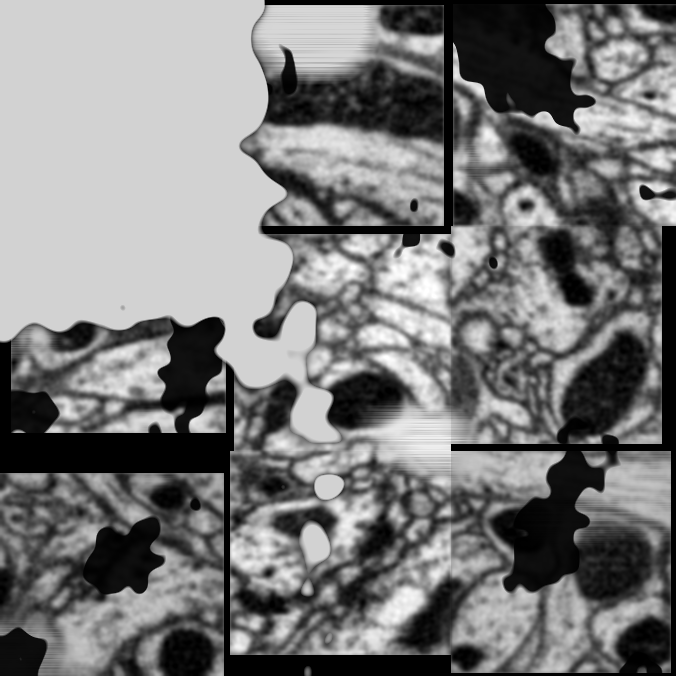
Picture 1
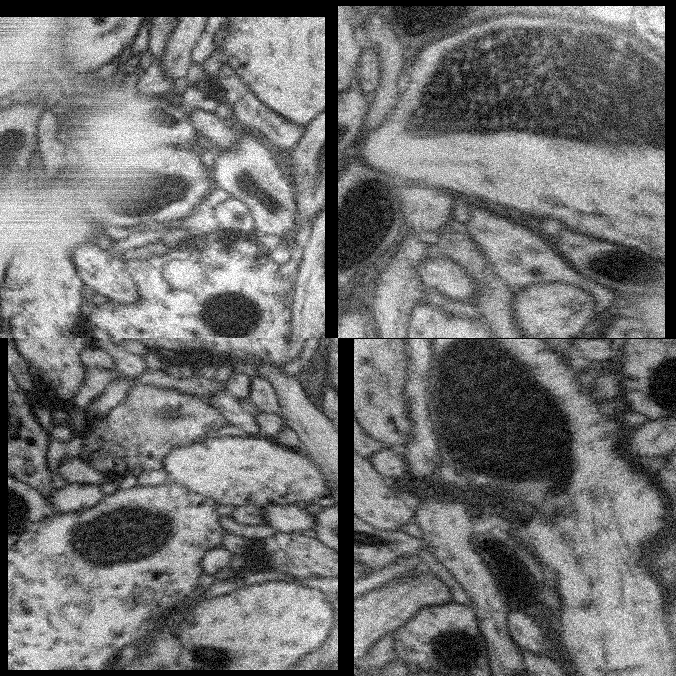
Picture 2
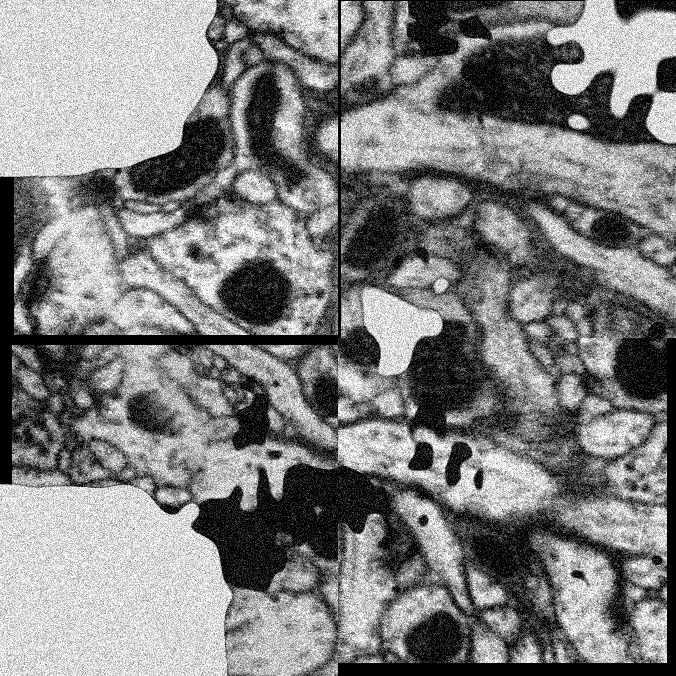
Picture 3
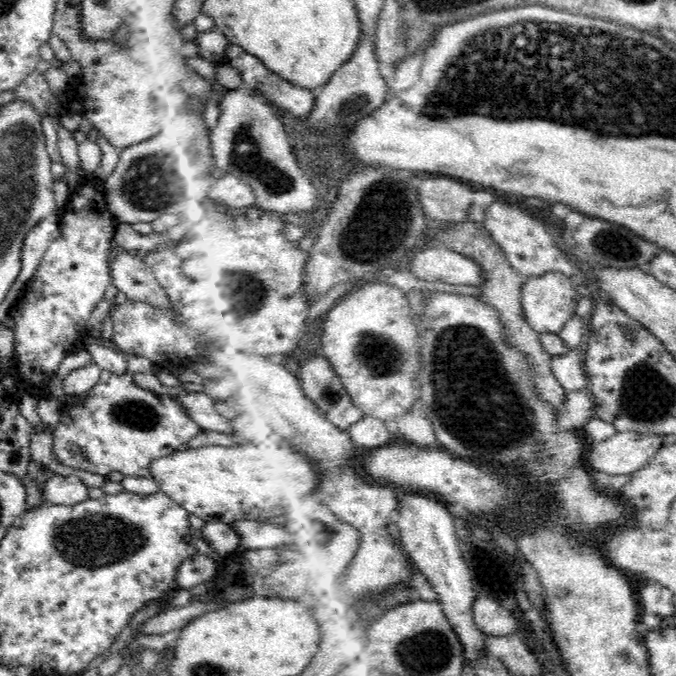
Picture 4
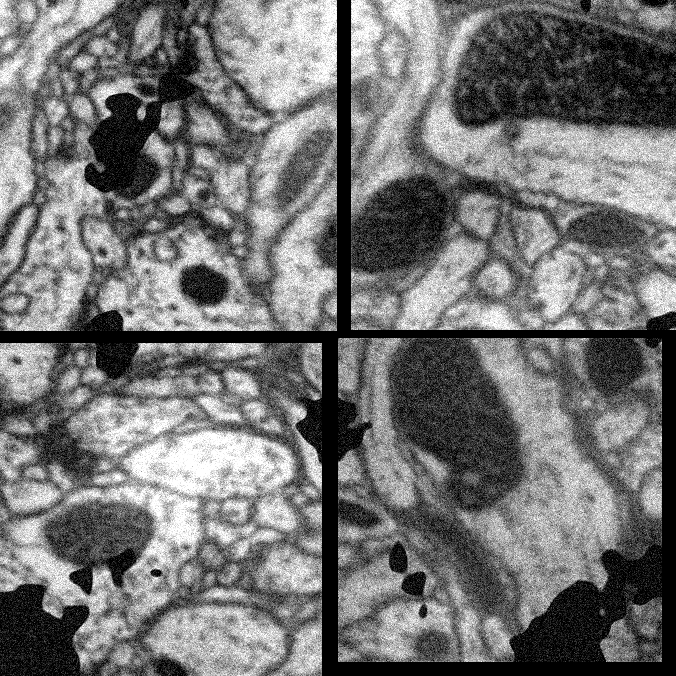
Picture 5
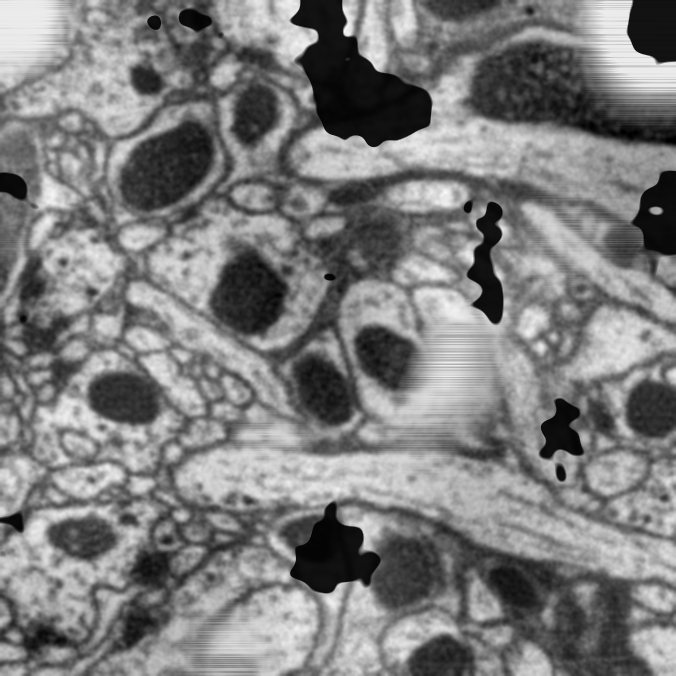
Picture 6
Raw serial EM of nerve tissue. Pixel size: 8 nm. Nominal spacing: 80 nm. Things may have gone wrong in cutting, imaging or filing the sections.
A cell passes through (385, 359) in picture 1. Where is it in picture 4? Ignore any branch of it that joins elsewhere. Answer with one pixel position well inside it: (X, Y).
(200, 408)

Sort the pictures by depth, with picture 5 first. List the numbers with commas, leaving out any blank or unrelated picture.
5, 2, 4, 3, 6, 1

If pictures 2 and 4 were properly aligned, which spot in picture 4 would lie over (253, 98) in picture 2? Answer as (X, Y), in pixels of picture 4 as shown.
(254, 69)

